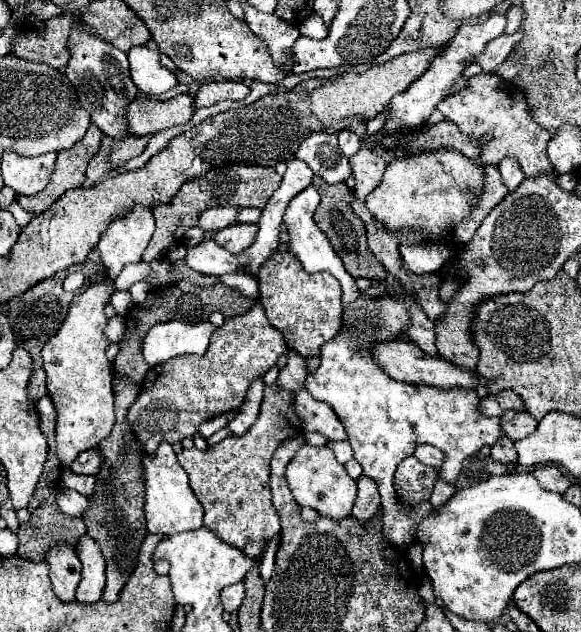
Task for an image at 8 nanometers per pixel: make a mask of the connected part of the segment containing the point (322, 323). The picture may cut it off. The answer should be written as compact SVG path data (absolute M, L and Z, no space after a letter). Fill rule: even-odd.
M275 250L255 274L259 286L259 302L271 326L279 328L291 350L303 358L319 356L321 346L341 330L341 286L331 274L309 274L289 250Z

